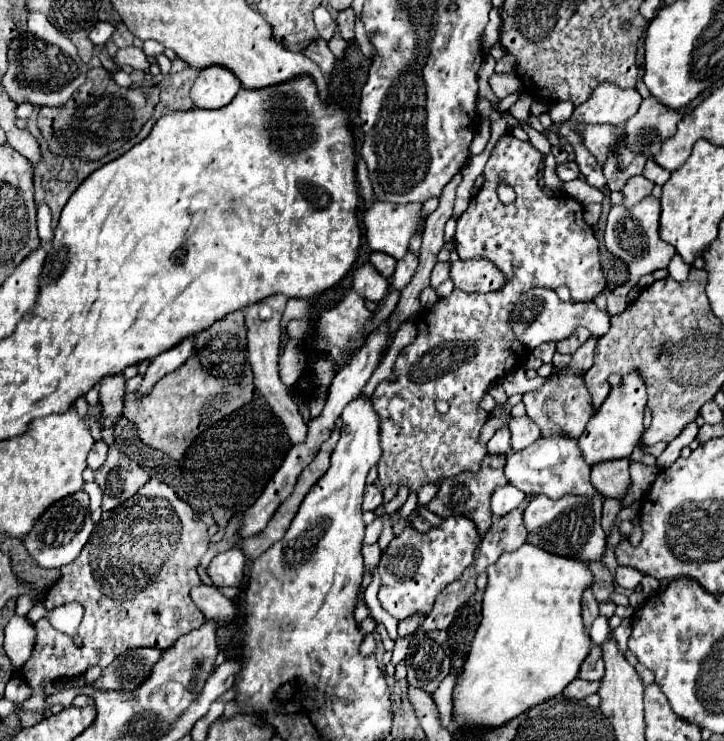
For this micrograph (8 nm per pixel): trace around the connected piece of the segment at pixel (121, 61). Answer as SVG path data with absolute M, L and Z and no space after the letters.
M137 47L119 49L117 57L115 57L115 63L117 65L131 65L133 69L139 69L139 71L145 71L149 67L147 55L143 53L143 49L137 49Z

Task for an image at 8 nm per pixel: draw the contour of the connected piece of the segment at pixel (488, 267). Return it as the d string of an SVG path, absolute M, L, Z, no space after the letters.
M485 259L451 263L451 279L455 289L467 293L489 293L505 283L503 273L499 273L499 269L495 269L495 265Z

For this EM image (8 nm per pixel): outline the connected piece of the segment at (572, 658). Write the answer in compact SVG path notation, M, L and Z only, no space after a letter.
M531 543L521 545L511 553L503 553L493 565L487 567L487 589L483 597L483 613L463 673L453 691L453 715L457 725L503 725L533 705L563 693L571 679L577 677L583 659L591 649L591 641L583 631L581 621L581 595L593 585L589 565L553 555Z

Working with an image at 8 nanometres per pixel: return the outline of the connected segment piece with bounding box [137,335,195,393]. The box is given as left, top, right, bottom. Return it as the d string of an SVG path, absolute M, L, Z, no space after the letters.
M195 335L185 337L175 347L171 347L165 353L157 355L151 361L151 365L149 365L149 369L145 373L145 379L143 379L143 383L141 383L141 387L137 391L139 393L149 393L153 389L155 381L159 381L163 375L175 371L177 367L181 367L193 353L195 353Z

